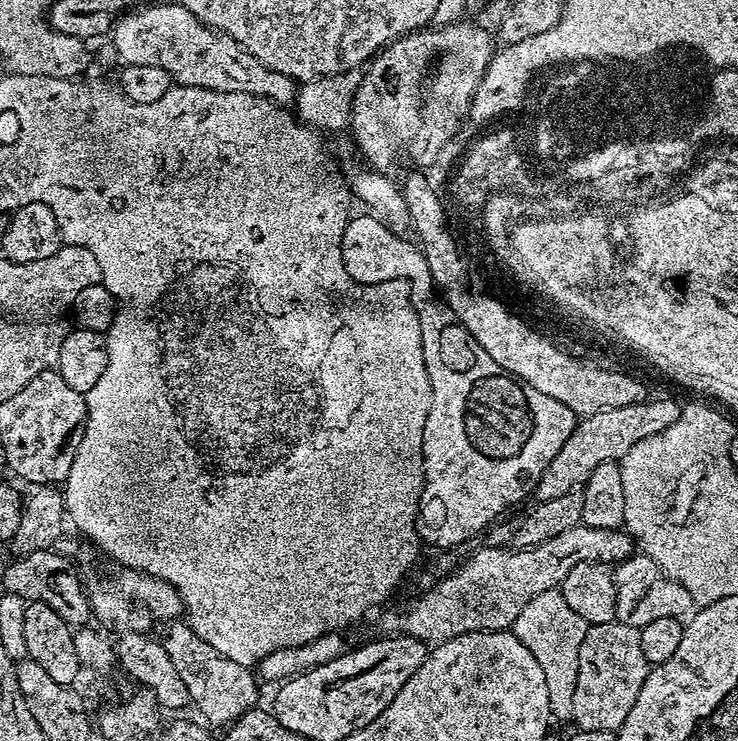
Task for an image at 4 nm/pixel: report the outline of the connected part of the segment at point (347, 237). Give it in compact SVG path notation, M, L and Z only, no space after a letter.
M371 214L353 215L345 223L344 233L340 239L340 257L346 274L358 284L378 284L385 280L403 278L413 289L420 292L432 292L434 285L430 266L424 253L415 243L410 244L401 235L387 228L382 221Z

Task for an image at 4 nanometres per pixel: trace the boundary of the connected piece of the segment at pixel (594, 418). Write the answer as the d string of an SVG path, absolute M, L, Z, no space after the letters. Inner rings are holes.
M644 399L641 404L622 406L614 410L602 410L598 414L590 414L583 417L577 423L576 428L566 438L566 443L540 475L534 489L537 501L559 498L577 491L590 478L594 466L600 466L602 462L623 460L625 454L642 440L662 430L673 427L676 420L682 416L682 408L679 408L672 400Z

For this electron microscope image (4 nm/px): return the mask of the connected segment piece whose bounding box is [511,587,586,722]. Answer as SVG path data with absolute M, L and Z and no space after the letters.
M559 587L542 590L535 598L530 598L518 614L520 624L512 623L511 631L534 654L542 674L546 678L546 691L550 693L550 710L558 721L572 720L574 710L574 686L578 686L578 651L582 650L582 638L586 631L584 619L570 610L566 598L562 598Z

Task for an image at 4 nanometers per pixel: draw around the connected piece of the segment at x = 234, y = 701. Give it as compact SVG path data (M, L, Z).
M172 622L165 628L168 629L162 633L162 639L166 646L166 654L170 654L182 683L186 690L190 690L191 707L196 707L209 725L230 725L239 716L257 707L259 700L256 699L260 696L261 685L252 668L242 666L238 662L230 662L226 654L218 654L218 650L214 650L210 642L202 642L202 638L198 638L198 634L187 622Z

